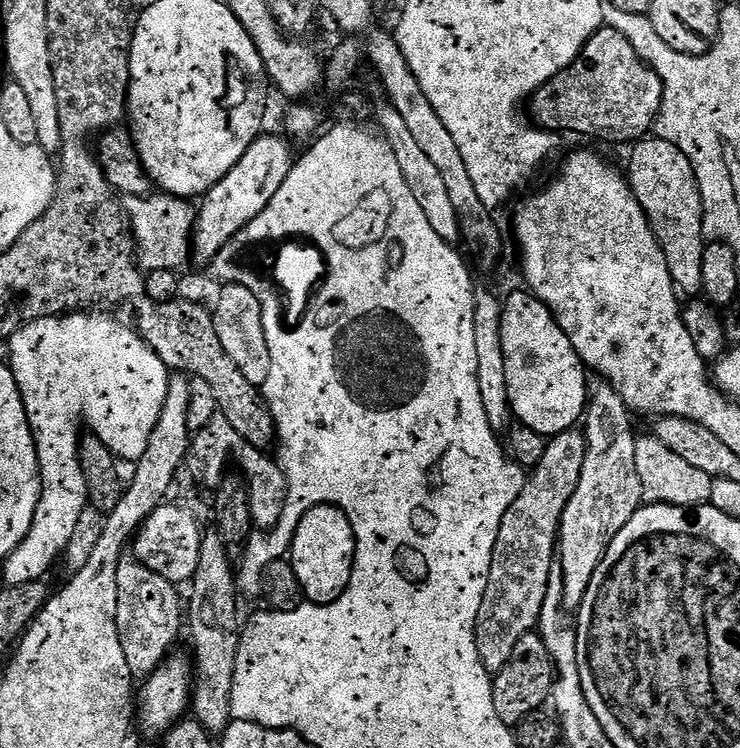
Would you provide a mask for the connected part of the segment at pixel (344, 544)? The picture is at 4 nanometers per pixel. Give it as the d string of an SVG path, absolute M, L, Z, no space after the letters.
M332 504L314 506L298 522L292 539L290 562L298 582L302 582L304 599L309 604L333 604L350 586L356 557L356 535L350 518Z

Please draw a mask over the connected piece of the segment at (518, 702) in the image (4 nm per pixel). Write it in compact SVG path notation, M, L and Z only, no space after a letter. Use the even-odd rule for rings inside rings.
M531 631L519 640L518 646L514 646L510 662L506 662L506 666L502 666L502 670L495 673L492 681L496 716L510 726L520 724L522 718L541 711L545 707L544 703L549 703L553 681L557 678L552 648L542 637L536 635L535 631Z

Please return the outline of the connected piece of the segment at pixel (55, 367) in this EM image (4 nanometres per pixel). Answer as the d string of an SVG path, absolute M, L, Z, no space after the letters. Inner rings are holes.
M77 310L67 313L63 316L47 316L41 320L30 322L25 328L20 328L13 334L12 339L7 341L6 348L12 351L12 360L10 359L10 367L14 378L18 382L18 390L22 394L22 402L26 406L26 414L28 421L32 427L32 433L36 439L36 449L40 458L40 477L42 478L42 490L40 491L40 501L38 502L38 510L34 516L34 522L30 528L30 534L16 547L15 551L3 561L4 568L4 584L9 588L17 588L23 584L29 584L35 580L43 581L44 575L52 568L52 563L63 554L68 548L68 543L76 536L76 531L80 528L80 519L84 516L84 507L89 507L88 487L86 486L86 478L82 474L82 466L80 465L80 442L82 439L82 431L80 432L80 424L85 424L90 430L91 435L98 437L102 442L106 442L106 446L116 456L120 457L124 462L135 462L142 458L142 454L146 454L146 450L150 446L150 438L154 434L154 428L158 426L158 420L162 414L162 408L166 402L166 394L168 393L168 381L170 379L170 369L162 362L162 358L149 344L143 343L140 338L139 331L135 327L127 328L124 324L115 324L110 317L104 316L88 316L87 311Z

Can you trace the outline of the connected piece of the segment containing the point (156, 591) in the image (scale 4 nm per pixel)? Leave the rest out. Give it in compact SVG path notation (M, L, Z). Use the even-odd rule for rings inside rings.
M121 559L118 566L118 634L122 654L126 654L126 666L130 666L130 674L137 681L147 680L160 669L180 636L180 623L185 623L186 612L182 606L180 609L180 596L176 592L179 592L177 585L162 578L162 574L154 574L154 570L139 560Z

